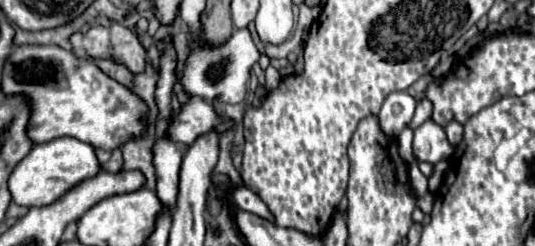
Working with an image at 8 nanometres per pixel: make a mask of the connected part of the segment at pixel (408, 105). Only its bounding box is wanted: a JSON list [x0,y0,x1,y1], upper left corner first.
[377,91,417,137]

